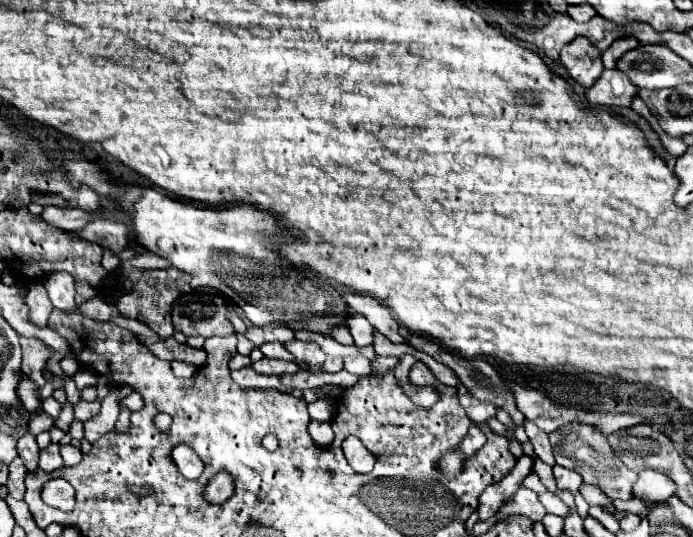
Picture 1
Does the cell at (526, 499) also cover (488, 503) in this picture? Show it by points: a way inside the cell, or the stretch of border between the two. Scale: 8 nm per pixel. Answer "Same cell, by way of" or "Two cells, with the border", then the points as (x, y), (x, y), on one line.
Two cells, with the border (495, 515), (498, 511), (501, 511), (502, 507), (511, 503), (512, 499), (516, 496), (517, 490), (522, 486)

